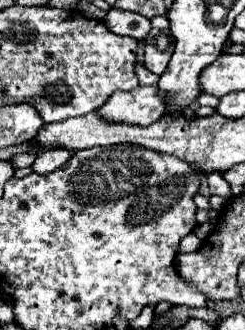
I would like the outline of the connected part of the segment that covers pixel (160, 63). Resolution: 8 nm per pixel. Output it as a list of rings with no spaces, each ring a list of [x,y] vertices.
[[[153,29],[153,31],[147,35],[147,39],[145,39],[145,67],[147,67],[151,73],[155,73],[155,75],[163,75],[163,73],[165,73],[165,69],[167,69],[167,65],[169,65],[169,59],[171,59],[171,55],[173,55],[173,51],[175,51],[171,37],[169,37],[167,49],[159,49],[159,47],[157,47],[159,35],[163,35],[163,31]]]

